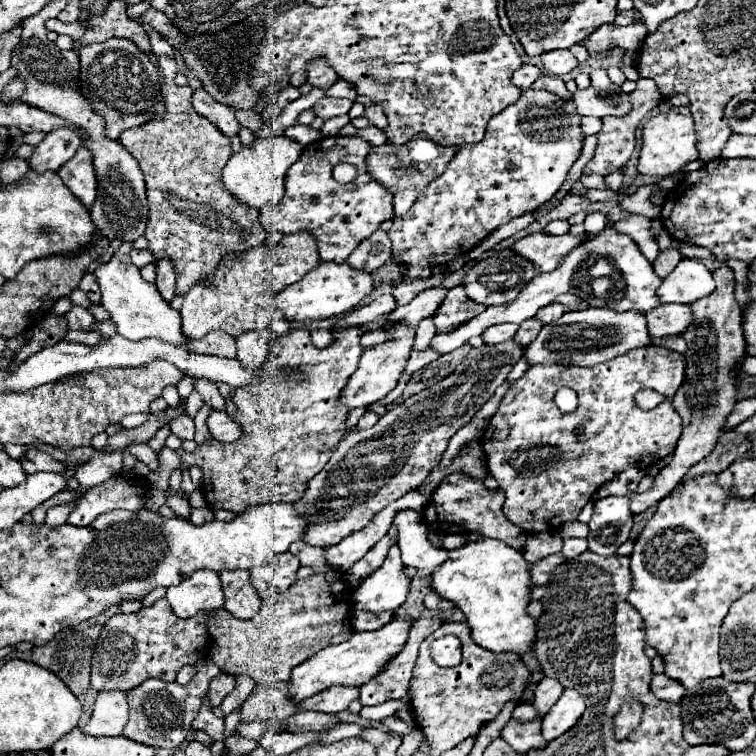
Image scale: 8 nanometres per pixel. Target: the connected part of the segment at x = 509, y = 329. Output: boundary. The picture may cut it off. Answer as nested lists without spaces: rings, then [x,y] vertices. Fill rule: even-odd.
[[[512,323],[492,325],[492,327],[488,327],[488,329],[482,333],[482,341],[484,341],[484,343],[488,343],[488,345],[504,343],[504,341],[514,339],[516,331],[518,331],[518,325],[512,325]]]

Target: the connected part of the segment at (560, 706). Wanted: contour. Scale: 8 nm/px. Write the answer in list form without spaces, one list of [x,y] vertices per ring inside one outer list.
[[[566,689],[558,699],[558,703],[542,717],[544,739],[552,741],[562,733],[566,733],[568,729],[572,729],[580,719],[580,715],[584,713],[584,709],[586,709],[584,697],[574,689]]]

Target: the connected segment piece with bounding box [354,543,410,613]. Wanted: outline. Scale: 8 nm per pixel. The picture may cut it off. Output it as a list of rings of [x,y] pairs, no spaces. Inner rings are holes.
[[[394,543],[384,565],[374,575],[364,579],[356,589],[354,609],[364,609],[372,613],[396,611],[406,601],[410,589],[410,581],[404,577],[402,567],[404,563],[400,559],[400,549]]]

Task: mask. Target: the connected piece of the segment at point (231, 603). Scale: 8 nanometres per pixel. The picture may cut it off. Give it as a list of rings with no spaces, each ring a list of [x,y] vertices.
[[[224,571],[220,573],[224,591],[224,611],[236,619],[252,619],[260,609],[260,595],[250,585],[248,571]]]

